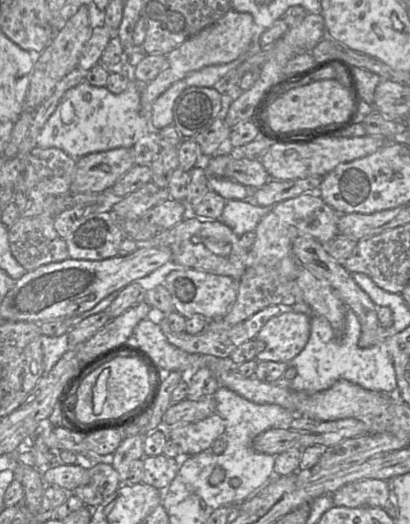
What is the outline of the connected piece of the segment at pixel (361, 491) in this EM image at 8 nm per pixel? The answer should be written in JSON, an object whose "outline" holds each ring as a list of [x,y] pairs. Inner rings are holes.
{"outline":[[[361,479],[342,486],[331,495],[331,498],[333,505],[337,507],[384,508],[391,496],[389,481]]]}

